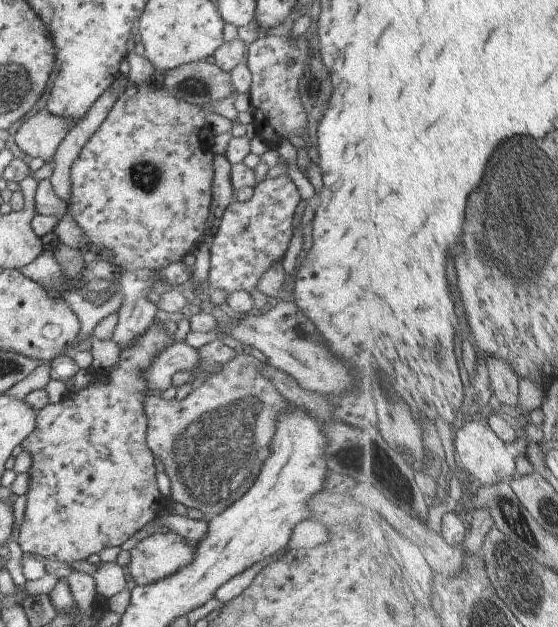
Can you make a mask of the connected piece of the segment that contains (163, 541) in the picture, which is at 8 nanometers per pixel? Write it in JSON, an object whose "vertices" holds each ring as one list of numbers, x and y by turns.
{"vertices":[[154,532,129,549,127,571,133,585,147,586,187,568,194,559,194,548,175,533]]}

